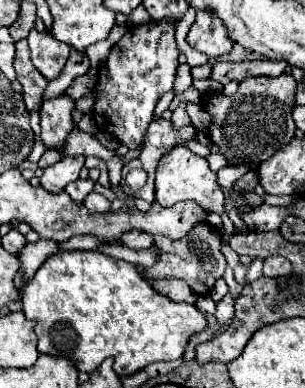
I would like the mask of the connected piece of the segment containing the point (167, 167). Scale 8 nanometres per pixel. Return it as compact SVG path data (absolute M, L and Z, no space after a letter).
M177 146L173 148L169 154L165 154L161 160L159 160L159 166L157 166L157 178L155 178L155 196L157 196L157 202L161 206L173 206L181 200L195 200L199 202L205 210L213 210L217 214L223 216L223 228L224 232L221 233L221 239L223 242L229 243L230 238L234 234L234 224L230 220L229 216L225 214L225 208L223 208L223 202L225 202L225 196L223 196L223 190L221 186L217 184L217 174L209 168L207 160L193 154L189 148L185 146Z

